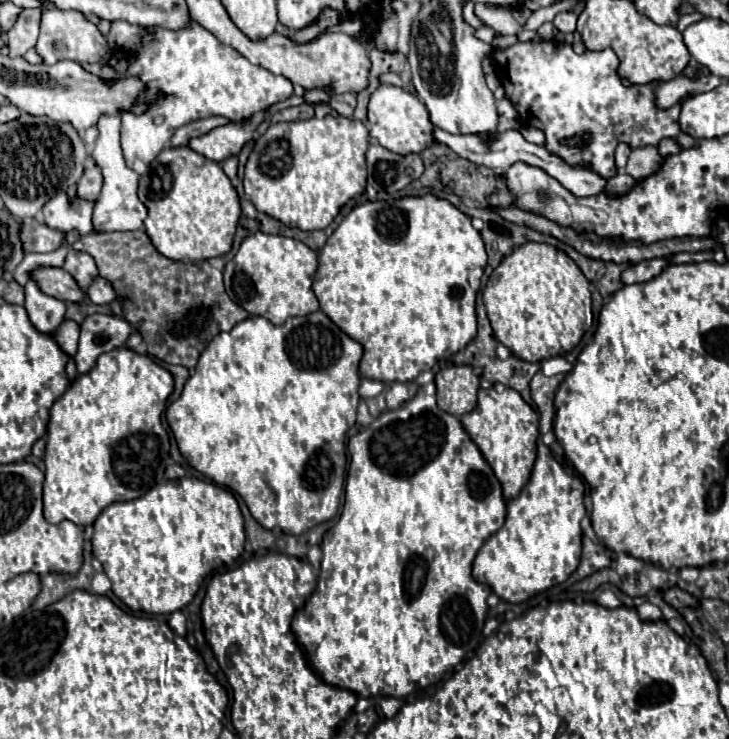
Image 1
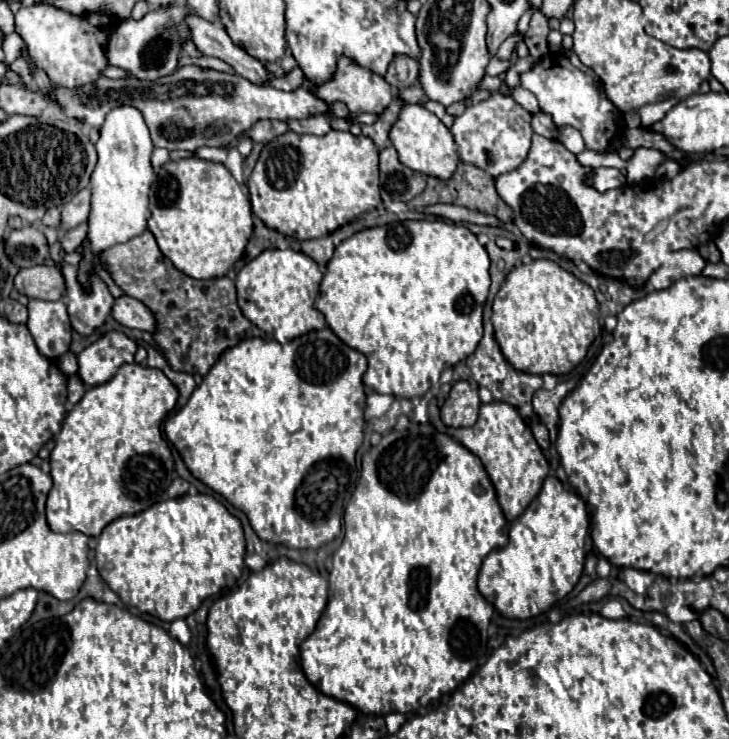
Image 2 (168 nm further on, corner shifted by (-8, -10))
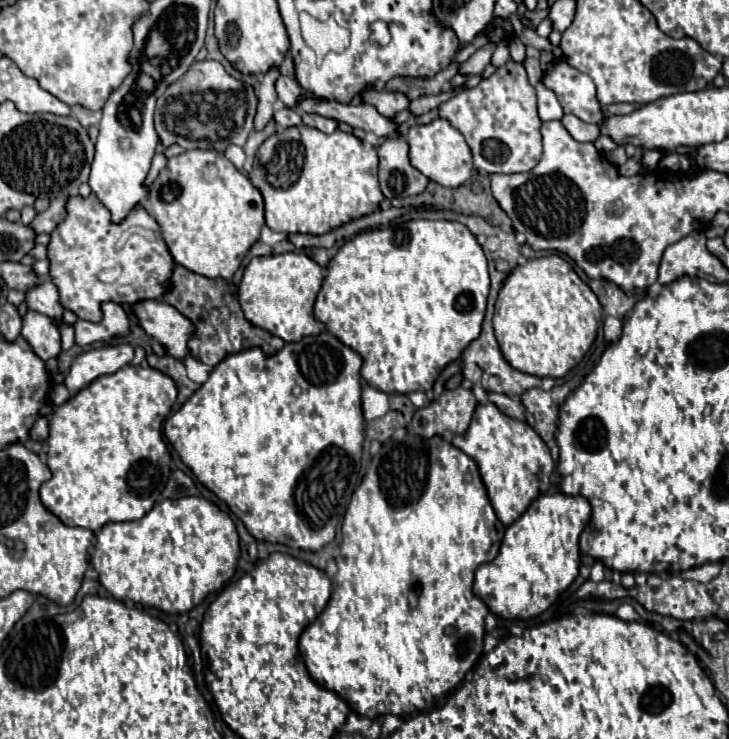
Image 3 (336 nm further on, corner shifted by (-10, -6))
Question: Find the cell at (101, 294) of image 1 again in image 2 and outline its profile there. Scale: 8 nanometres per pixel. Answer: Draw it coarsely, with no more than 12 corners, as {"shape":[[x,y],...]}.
{"shape":[[121,295],[111,315],[129,329],[153,333],[153,315],[137,299]]}

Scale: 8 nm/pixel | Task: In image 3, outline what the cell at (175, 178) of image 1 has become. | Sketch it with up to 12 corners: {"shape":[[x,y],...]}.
{"shape":[[215,149],[171,157],[147,193],[175,263],[231,279],[263,197]]}

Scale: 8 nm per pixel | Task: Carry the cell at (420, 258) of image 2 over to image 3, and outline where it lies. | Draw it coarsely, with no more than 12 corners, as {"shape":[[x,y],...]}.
{"shape":[[453,221],[347,241],[315,319],[383,393],[479,335],[487,259]]}

